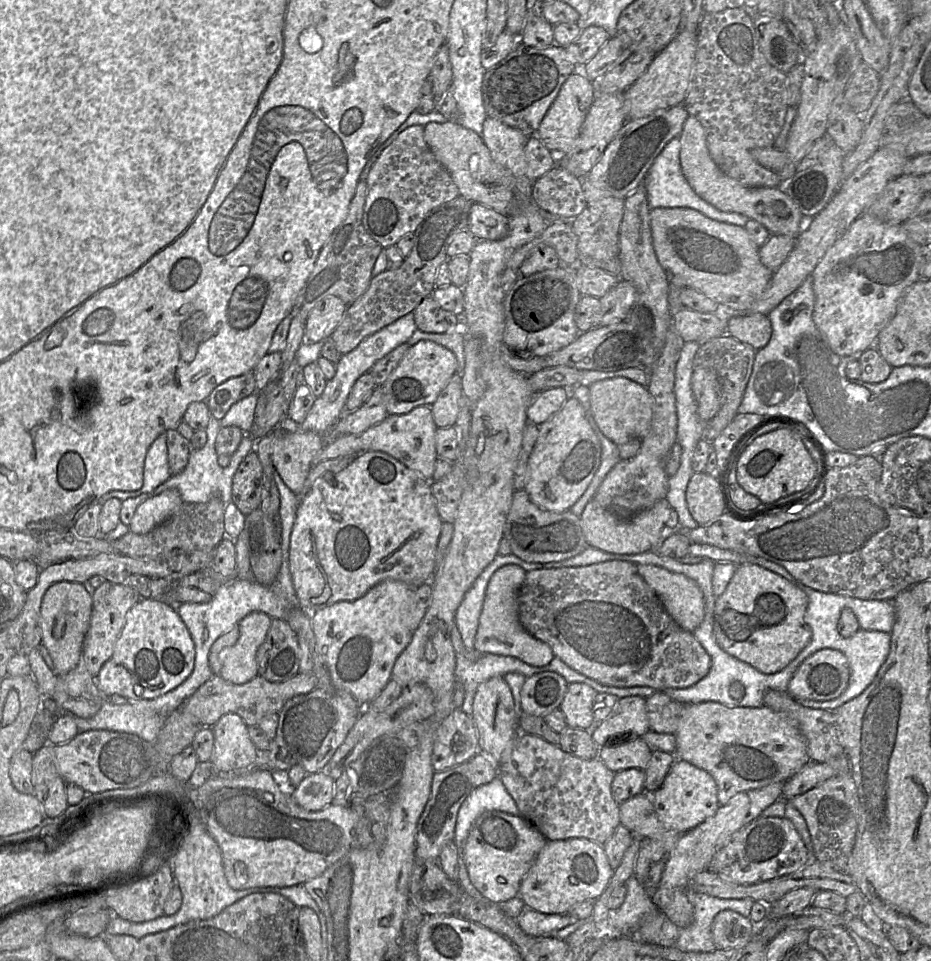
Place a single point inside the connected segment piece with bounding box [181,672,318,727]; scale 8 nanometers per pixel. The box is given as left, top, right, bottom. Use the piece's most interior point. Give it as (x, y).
(253, 700)

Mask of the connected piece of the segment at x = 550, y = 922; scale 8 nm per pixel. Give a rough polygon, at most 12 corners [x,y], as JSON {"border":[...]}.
{"border":[[525,907],[516,919],[530,936],[554,936],[578,920]]}

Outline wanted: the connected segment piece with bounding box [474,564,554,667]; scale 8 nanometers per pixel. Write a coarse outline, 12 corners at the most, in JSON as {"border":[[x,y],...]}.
{"border":[[514,564],[493,573],[474,649],[549,664],[546,643],[519,621],[526,572]]}

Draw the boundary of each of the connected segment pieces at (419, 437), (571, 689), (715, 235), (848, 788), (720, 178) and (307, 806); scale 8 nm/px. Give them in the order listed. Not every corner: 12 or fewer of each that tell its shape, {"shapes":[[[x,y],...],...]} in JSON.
{"shapes":[[[431,406],[388,415],[326,442],[312,466],[379,451],[431,481],[438,458]],[[584,683],[568,685],[558,709],[567,727],[594,723],[597,692]],[[650,211],[675,287],[750,313],[773,271],[742,226]],[[851,773],[787,803],[811,859],[844,872],[858,827]],[[688,116],[684,177],[703,200],[797,237],[807,220],[779,187],[749,187],[712,159],[703,125]],[[326,771],[307,774],[290,788],[307,811],[332,804],[335,779]]]}

